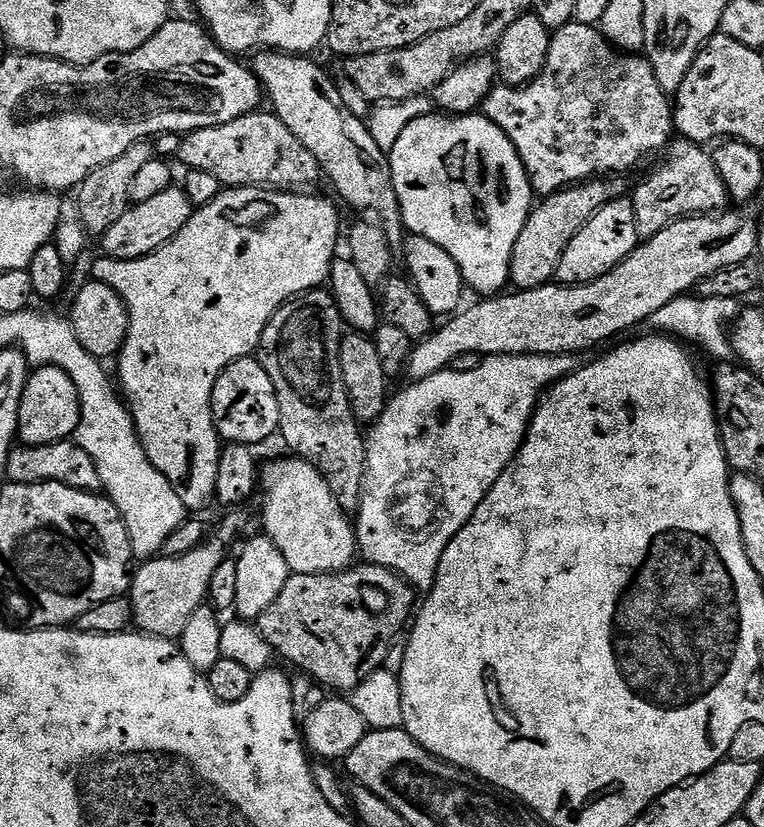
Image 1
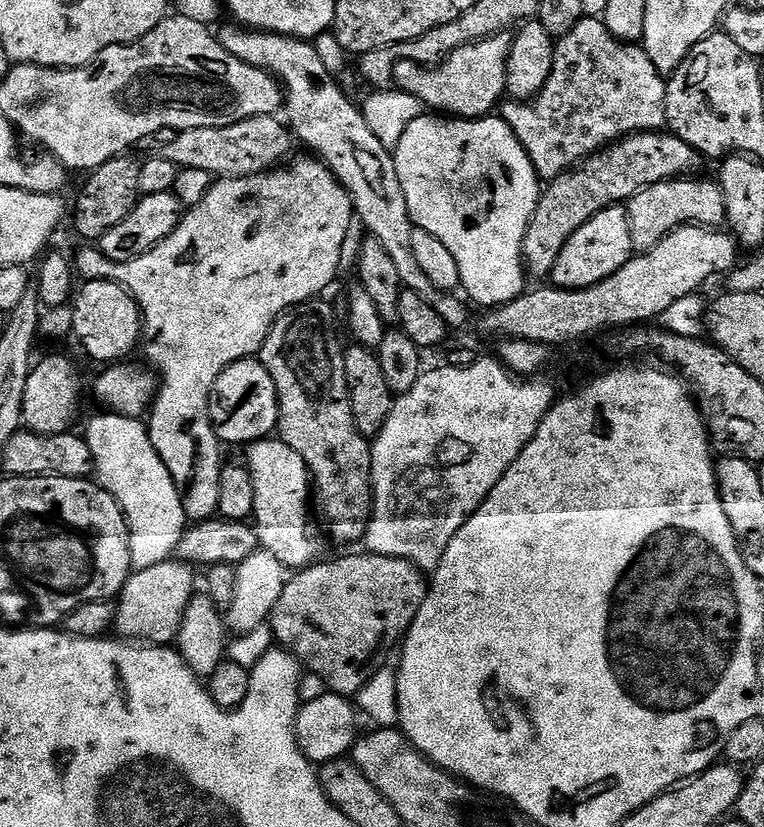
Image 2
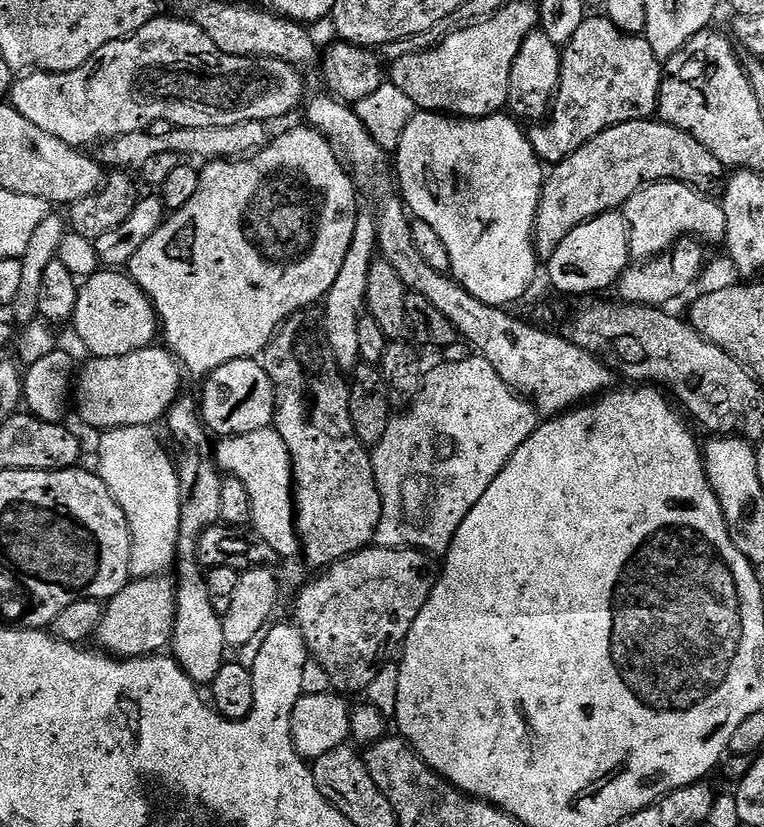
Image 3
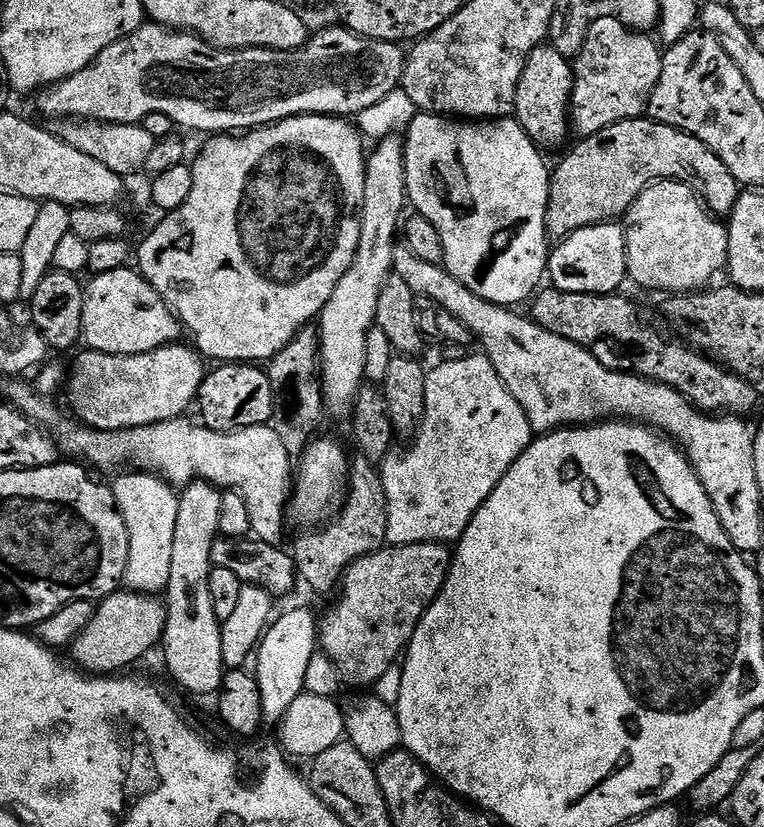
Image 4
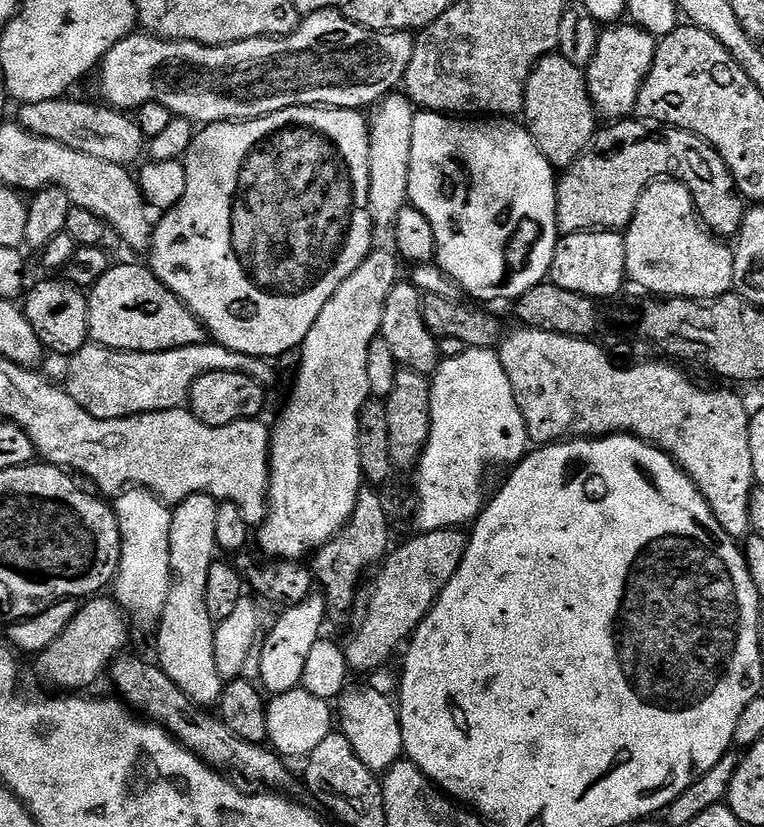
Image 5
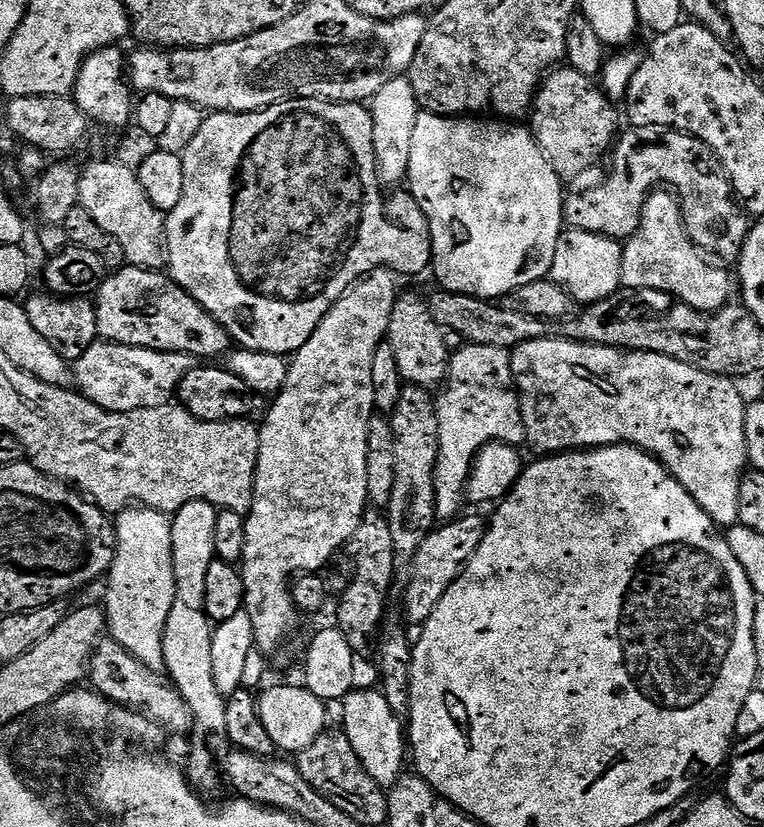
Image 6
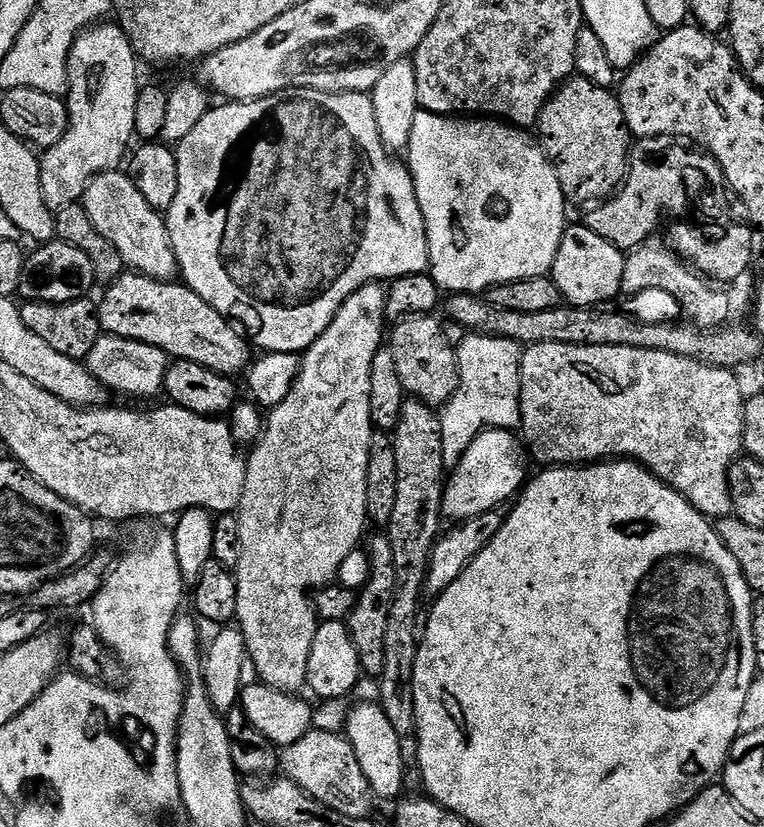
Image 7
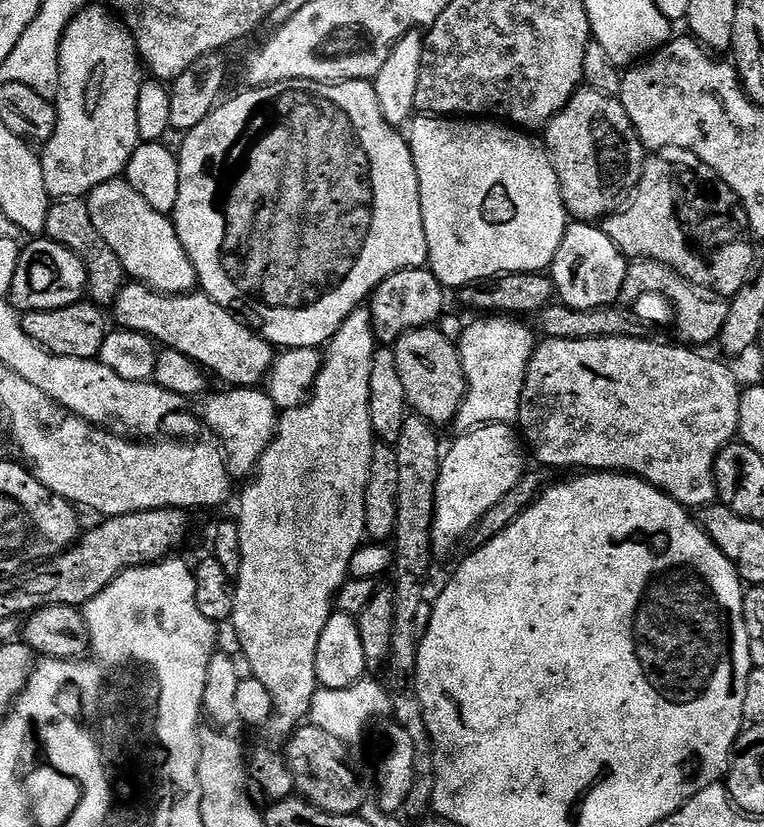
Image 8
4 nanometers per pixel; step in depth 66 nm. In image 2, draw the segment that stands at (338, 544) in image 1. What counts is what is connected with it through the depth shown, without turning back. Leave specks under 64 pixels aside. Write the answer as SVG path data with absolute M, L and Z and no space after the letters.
M279 438L249 444L246 452L248 473L254 482L254 527L263 551L274 554L290 570L303 570L317 563L321 559L320 540L312 536L308 525L310 477L302 454Z

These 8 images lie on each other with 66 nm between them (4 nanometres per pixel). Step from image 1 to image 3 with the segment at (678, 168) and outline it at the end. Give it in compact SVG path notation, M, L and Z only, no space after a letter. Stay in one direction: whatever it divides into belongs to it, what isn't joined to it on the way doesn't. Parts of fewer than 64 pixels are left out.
M677 180L645 184L625 202L622 211L628 223L628 251L636 262L652 260L685 238L695 238L708 246L723 245L726 238L723 203Z

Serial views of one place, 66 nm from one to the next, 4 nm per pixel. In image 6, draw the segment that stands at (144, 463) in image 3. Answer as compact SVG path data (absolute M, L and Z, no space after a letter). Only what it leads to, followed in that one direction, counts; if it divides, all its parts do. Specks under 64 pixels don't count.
M133 506L115 517L116 557L106 577L108 593L102 607L111 639L119 642L134 658L155 670L163 669L162 634L170 606L176 601L172 565L172 521L169 513Z

